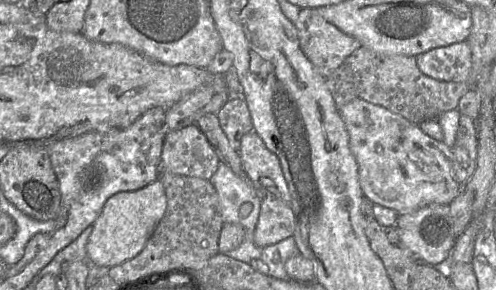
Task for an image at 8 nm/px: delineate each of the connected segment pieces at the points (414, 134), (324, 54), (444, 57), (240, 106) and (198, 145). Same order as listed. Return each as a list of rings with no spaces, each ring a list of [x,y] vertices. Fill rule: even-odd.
[[[361,98],[352,100],[338,111],[349,135],[350,150],[358,165],[361,190],[364,197],[374,204],[393,209],[399,215],[410,214],[431,203],[449,205],[460,193],[462,186],[454,179],[452,148],[426,135],[418,124]]]
[[[301,8],[294,26],[302,52],[325,78],[362,46],[357,39],[326,21],[317,8]]]
[[[468,41],[430,49],[415,56],[420,71],[438,81],[467,81],[472,66]]]
[[[230,98],[219,110],[217,117],[230,145],[238,152],[243,135],[253,130],[246,101],[243,98]]]
[[[196,124],[169,131],[164,137],[160,173],[210,180],[220,160]]]

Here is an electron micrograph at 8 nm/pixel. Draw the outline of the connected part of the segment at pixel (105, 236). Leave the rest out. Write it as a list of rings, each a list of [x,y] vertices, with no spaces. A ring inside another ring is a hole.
[[[157,179],[135,191],[123,191],[112,195],[104,204],[86,245],[87,261],[111,268],[137,256],[163,218],[167,197],[161,180]]]

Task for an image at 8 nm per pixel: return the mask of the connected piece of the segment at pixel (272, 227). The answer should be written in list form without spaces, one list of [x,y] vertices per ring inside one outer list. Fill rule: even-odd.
[[[274,195],[262,196],[255,244],[263,249],[291,237],[294,230],[295,216],[291,207]]]

